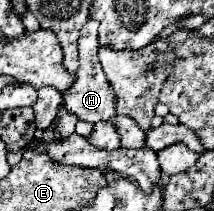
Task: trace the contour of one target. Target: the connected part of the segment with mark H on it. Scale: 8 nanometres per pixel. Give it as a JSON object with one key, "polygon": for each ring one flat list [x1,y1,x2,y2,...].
{"polygon":[[88,19,88,23,80,29,80,39,78,39,78,45,80,45,80,67,78,67,78,79,76,83,72,85,72,89,68,89,64,95,62,95,62,103,66,107,68,113,76,115,80,121,88,121,88,123,100,123,100,121,108,121,110,117,114,117,116,113,116,101,114,101,114,93,108,85,108,79,100,67,100,61,98,61,98,25,96,21]]}

